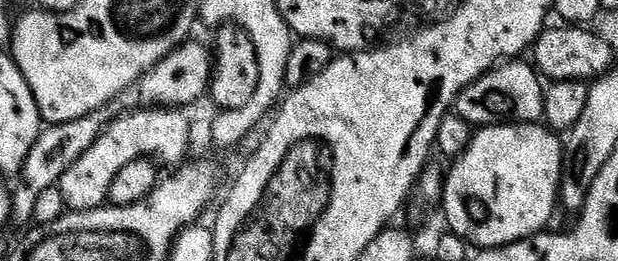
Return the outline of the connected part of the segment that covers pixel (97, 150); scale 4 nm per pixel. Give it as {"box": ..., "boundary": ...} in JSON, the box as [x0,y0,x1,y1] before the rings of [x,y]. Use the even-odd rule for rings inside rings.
{"box":[56,107,189,213],"boundary":[[[138,107],[133,112],[131,117],[121,115],[115,118],[102,130],[92,147],[64,171],[56,188],[60,195],[64,195],[67,210],[83,213],[89,209],[103,208],[110,196],[112,179],[116,179],[116,175],[120,175],[120,170],[128,167],[128,163],[153,159],[163,166],[178,167],[187,160],[189,123],[181,108]]]}

